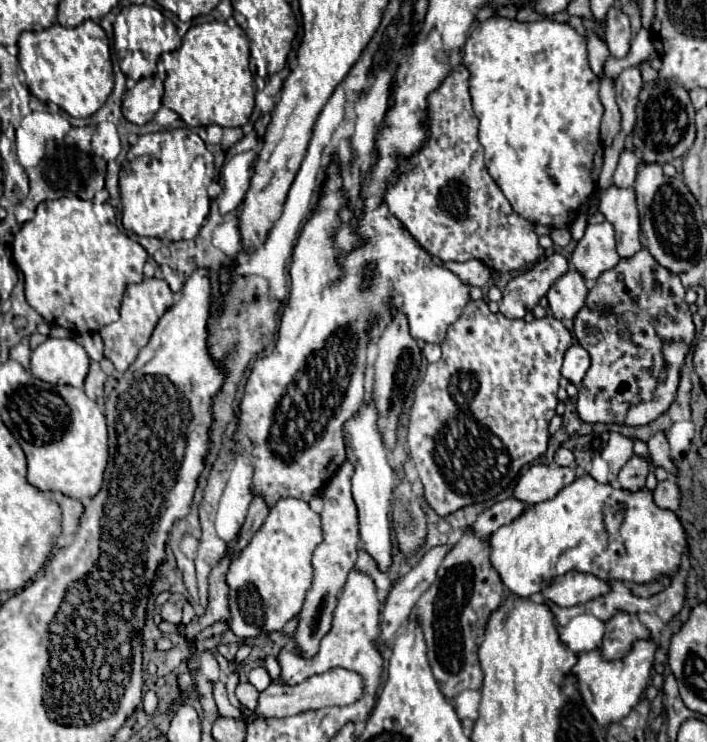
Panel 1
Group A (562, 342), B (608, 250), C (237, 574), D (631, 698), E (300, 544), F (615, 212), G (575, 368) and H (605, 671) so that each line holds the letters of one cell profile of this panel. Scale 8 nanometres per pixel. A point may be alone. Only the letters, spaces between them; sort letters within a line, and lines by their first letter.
A
B
C E
D H
F
G

